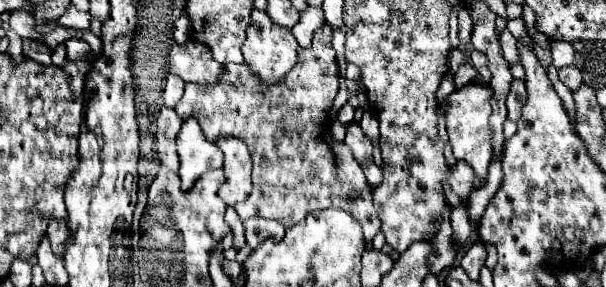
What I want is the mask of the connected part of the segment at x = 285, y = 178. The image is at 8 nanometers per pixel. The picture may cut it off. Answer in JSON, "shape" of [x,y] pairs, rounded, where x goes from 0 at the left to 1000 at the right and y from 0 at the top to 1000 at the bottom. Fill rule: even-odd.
{"shape":[[[535,84],[518,111],[515,167],[492,174],[488,230],[455,300],[422,286],[406,223],[376,223],[356,293],[307,293],[304,334],[287,383],[300,418],[314,404],[323,411],[347,495],[360,474],[386,474],[406,495],[419,571],[419,655],[403,704],[386,718],[396,767],[432,753],[479,794],[502,774],[515,739],[564,725],[594,774],[604,843],[614,843],[627,808],[614,655],[574,509],[551,495],[545,460],[535,460],[541,439],[538,397],[558,314],[561,286],[554,181],[548,167],[548,105]],[[581,669],[591,669],[591,690],[574,690]]]}

